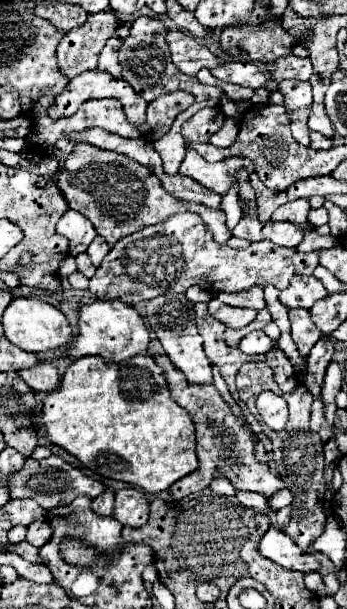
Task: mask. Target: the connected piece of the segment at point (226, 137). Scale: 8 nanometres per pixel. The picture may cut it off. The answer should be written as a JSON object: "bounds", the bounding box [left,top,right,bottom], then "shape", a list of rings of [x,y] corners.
{"bounds":[210,118,238,148],"shape":[[[226,118],[226,120],[224,120],[224,126],[222,126],[218,132],[214,132],[214,136],[210,136],[210,144],[218,146],[218,148],[232,146],[232,142],[236,140],[236,134],[238,134],[238,124],[236,124],[236,120]]]}

